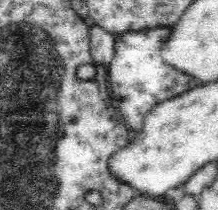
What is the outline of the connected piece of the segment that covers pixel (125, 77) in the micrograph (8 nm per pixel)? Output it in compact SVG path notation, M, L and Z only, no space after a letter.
M156 26L152 29L115 35L115 55L107 65L107 81L111 99L114 99L111 102L117 110L118 119L128 129L140 131L144 119L154 105L201 85L200 80L164 63L161 50L170 38L170 33L171 27Z

